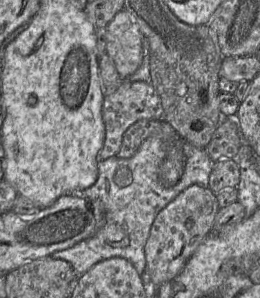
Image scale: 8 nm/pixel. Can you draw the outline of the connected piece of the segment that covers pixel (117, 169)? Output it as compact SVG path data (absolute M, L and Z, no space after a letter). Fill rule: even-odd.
M150 136L149 138L147 138L141 144L141 146L137 150L137 152L131 158L118 158L117 156L114 156L114 157L110 157L106 160L99 161L97 181L91 187L84 189L81 192L79 192L79 194L68 194L68 195L81 195L82 197L89 199L89 200L99 200L103 204L104 209L105 209L105 220L104 220L103 226L92 237L80 241L79 243L77 243L76 245L74 245L71 248L57 251L50 256L52 256L53 259L62 259L62 260L65 260L66 262L68 262L69 264L71 264L71 266L73 267L74 271L76 272L76 274L78 276L81 276L84 273L86 273L88 270L90 270L97 263L99 263L103 260L109 259L109 258L113 258L113 257L120 257L120 258L124 258L124 259L128 260L129 262L132 263L132 265L134 266L136 271L142 275L142 273L144 272L144 270L146 268L145 245L146 245L146 242L147 242L148 237L150 235L150 230L151 230L152 224L153 224L156 216L158 215L158 213L162 209L164 209L172 200L174 200L181 192L183 192L189 186L194 185L194 184L198 184L198 185L201 185L203 187L209 186L209 177L210 177L211 171L213 169L214 162L209 158L205 148L198 148L198 147L193 146L189 142L184 141L183 142L183 152L185 155L184 172L183 172L183 175L181 176L180 180L178 181L178 183L172 187L165 187L160 182L160 179L159 179L159 167L160 167L160 164L163 161L163 159L165 158L165 155L167 153L167 144L162 139L158 138L157 136Z

